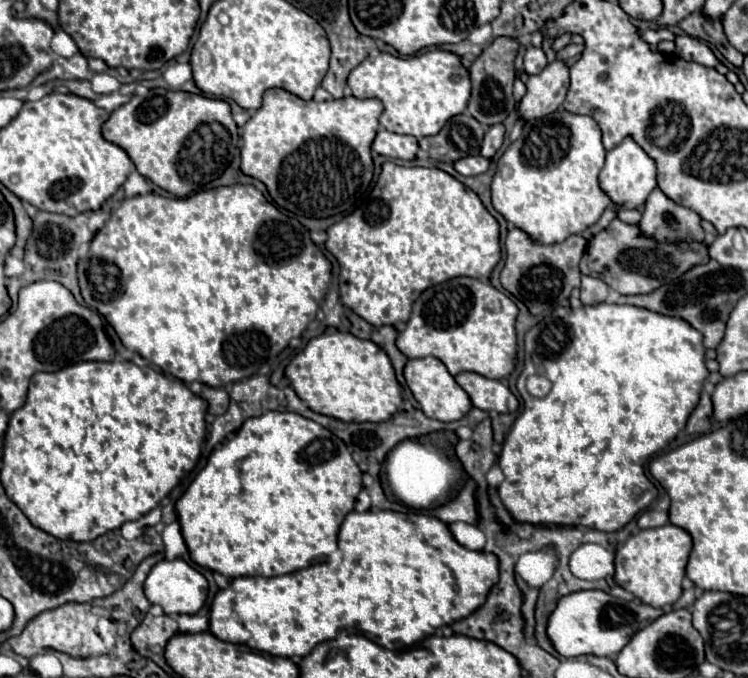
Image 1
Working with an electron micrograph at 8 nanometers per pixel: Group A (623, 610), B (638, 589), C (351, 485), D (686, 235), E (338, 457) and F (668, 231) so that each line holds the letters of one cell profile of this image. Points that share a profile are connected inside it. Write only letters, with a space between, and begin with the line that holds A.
A
B
C E
D F

